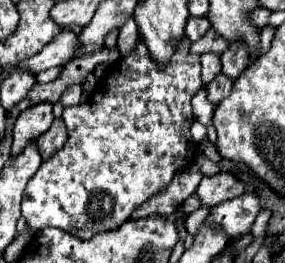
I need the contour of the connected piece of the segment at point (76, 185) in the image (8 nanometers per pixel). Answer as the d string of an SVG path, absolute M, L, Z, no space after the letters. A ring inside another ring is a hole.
M185 38L177 46L169 64L157 66L141 40L127 58L117 60L107 70L87 102L63 110L63 122L69 138L59 152L39 166L23 192L21 210L27 226L33 232L53 226L73 234L79 240L89 240L99 232L115 230L127 222L143 202L163 192L177 172L191 164L191 158L195 158L195 144L189 134L189 128L195 120L191 98L201 90L203 84L199 56L189 52L189 44L191 42Z

